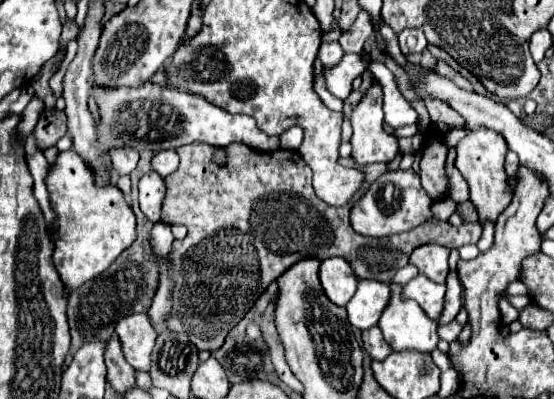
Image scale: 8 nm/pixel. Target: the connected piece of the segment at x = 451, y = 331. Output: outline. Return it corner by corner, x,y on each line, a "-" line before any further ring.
453,321
453,323
449,323
449,325
443,325
443,327
439,329
439,339
445,339
447,343
453,343
453,341
457,341
461,329
463,329
463,327
461,327
457,321

